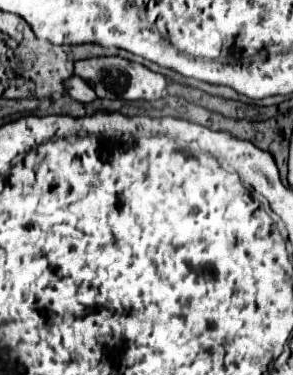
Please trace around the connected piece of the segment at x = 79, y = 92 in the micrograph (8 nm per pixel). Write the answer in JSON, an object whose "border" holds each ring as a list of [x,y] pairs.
{"border":[[[71,77],[67,79],[65,83],[65,91],[69,97],[73,97],[75,101],[81,101],[81,103],[89,103],[93,101],[97,95],[91,91],[91,87],[87,87],[87,83],[83,83],[83,79],[77,79],[77,77]]]}

